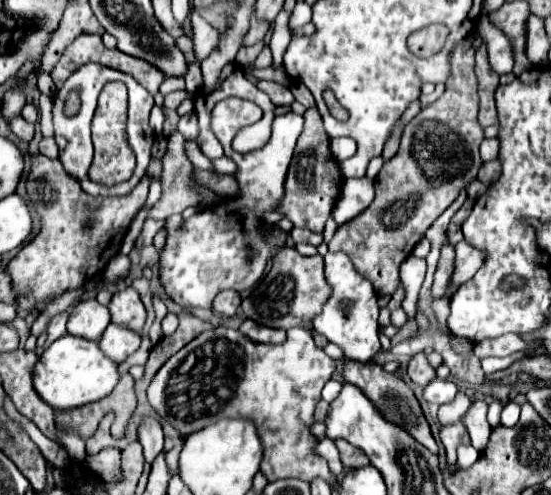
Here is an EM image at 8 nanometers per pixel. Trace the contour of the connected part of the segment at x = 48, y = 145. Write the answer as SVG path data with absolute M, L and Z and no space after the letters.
M42 138L40 140L40 154L48 156L48 158L58 158L58 146L56 146L54 138Z

